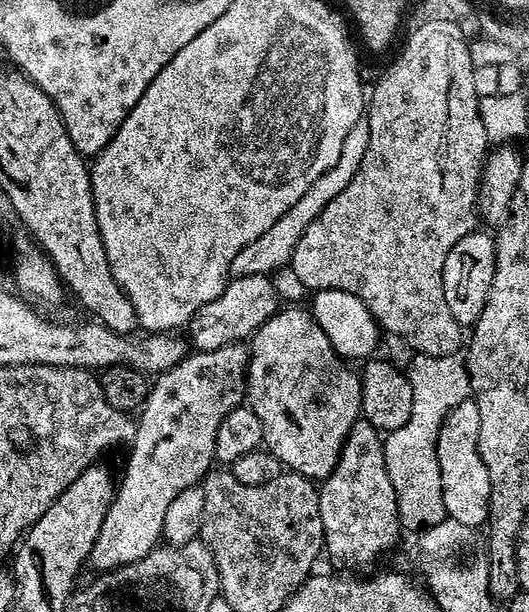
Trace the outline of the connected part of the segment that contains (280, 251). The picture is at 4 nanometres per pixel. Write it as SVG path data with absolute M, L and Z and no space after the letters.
M365 117L358 119L356 125L352 125L352 129L348 129L348 137L344 137L344 146L340 148L340 157L336 157L336 163L324 173L320 173L320 177L316 177L316 181L312 181L312 185L308 185L304 197L300 197L300 201L296 201L296 205L289 207L269 229L264 229L264 233L260 233L260 237L256 237L256 241L248 241L248 245L244 245L244 249L240 249L240 253L236 253L236 257L232 257L230 274L233 278L270 275L289 264L304 229L308 229L308 225L312 225L312 221L316 221L316 217L324 209L324 205L328 205L328 201L332 201L332 197L336 197L336 193L340 193L340 189L344 189L344 185L348 185L348 181L352 181L360 161L364 161L369 136L368 121Z

